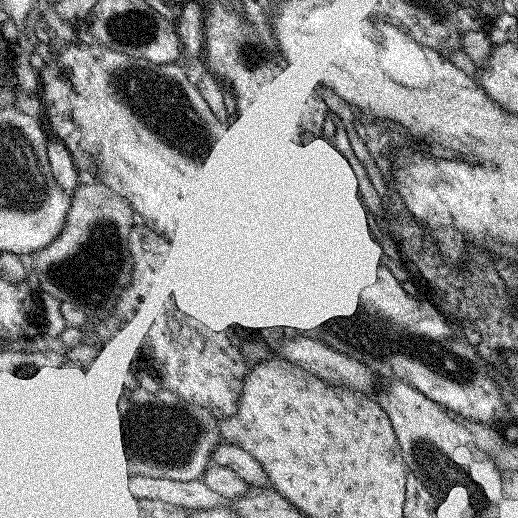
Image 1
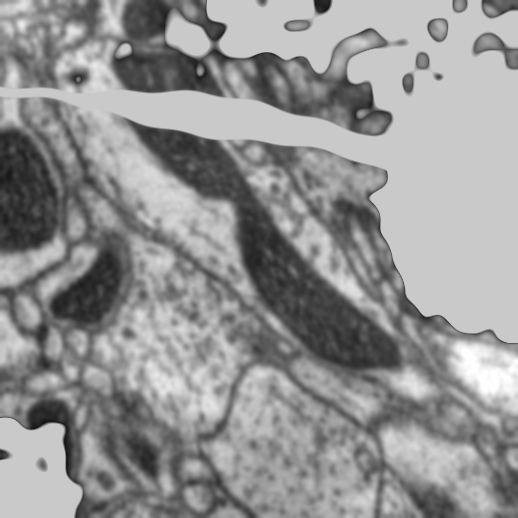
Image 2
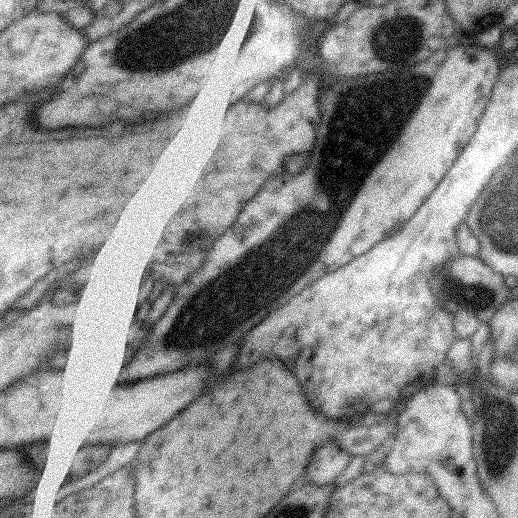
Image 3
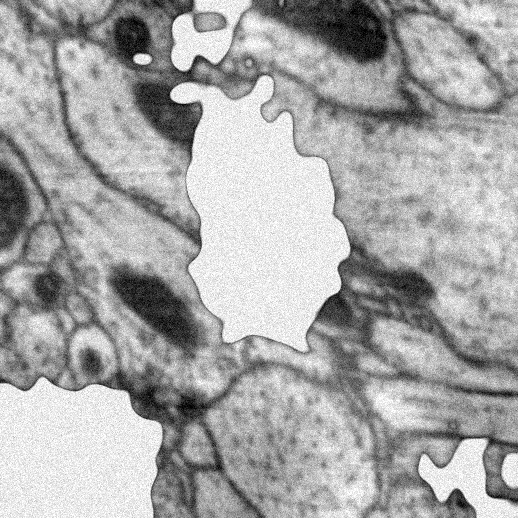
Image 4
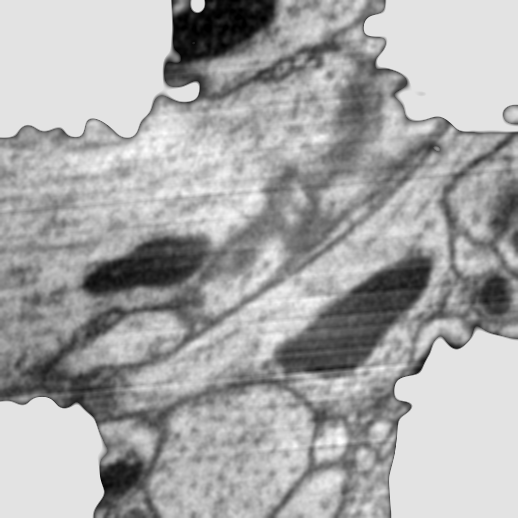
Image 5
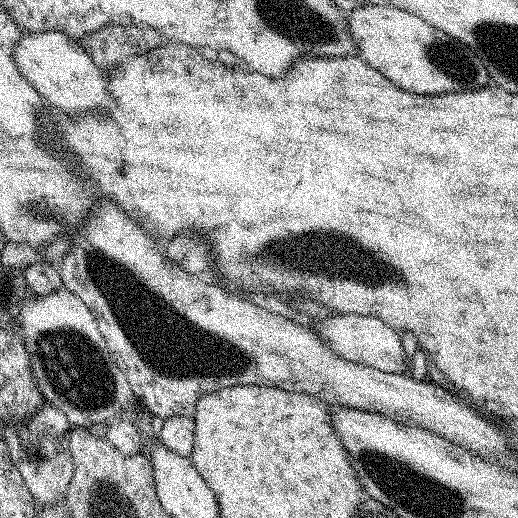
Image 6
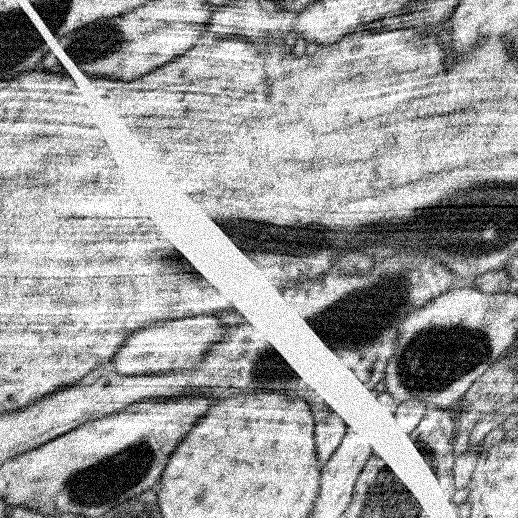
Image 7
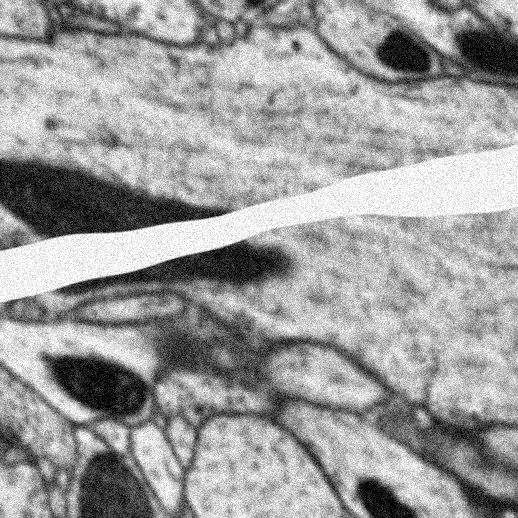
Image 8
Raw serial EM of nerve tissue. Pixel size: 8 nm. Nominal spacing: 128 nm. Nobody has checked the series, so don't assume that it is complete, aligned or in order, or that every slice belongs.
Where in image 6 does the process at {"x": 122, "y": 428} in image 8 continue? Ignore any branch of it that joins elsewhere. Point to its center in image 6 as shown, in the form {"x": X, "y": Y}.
{"x": 126, "y": 437}

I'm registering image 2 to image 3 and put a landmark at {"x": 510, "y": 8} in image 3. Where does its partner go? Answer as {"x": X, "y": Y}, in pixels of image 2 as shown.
{"x": 38, "y": 0}

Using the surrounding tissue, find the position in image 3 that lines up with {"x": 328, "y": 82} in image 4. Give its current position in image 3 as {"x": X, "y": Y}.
{"x": 182, "y": 99}

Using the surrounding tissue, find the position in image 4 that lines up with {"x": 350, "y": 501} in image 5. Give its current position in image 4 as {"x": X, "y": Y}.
{"x": 173, "y": 495}

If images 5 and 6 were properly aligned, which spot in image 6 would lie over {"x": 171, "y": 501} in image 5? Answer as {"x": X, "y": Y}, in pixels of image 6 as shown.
{"x": 340, "y": 497}

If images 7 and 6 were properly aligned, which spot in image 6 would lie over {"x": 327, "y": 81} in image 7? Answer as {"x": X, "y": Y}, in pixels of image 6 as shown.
{"x": 190, "y": 86}

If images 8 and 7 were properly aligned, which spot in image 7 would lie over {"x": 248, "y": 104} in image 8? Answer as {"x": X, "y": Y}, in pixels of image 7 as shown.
{"x": 285, "y": 107}

